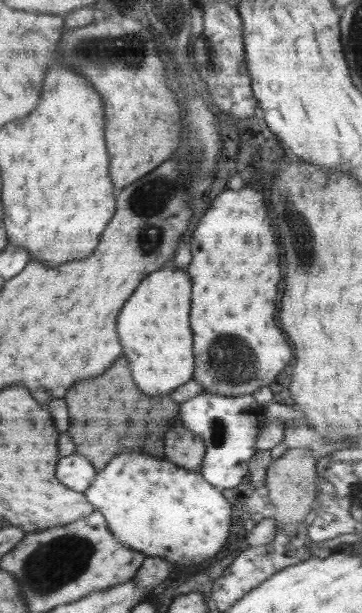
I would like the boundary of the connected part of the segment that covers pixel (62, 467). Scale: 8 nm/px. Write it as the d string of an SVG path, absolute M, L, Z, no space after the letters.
M74 452L70 456L60 458L55 475L64 486L83 493L96 478L96 473L96 467L88 458Z

